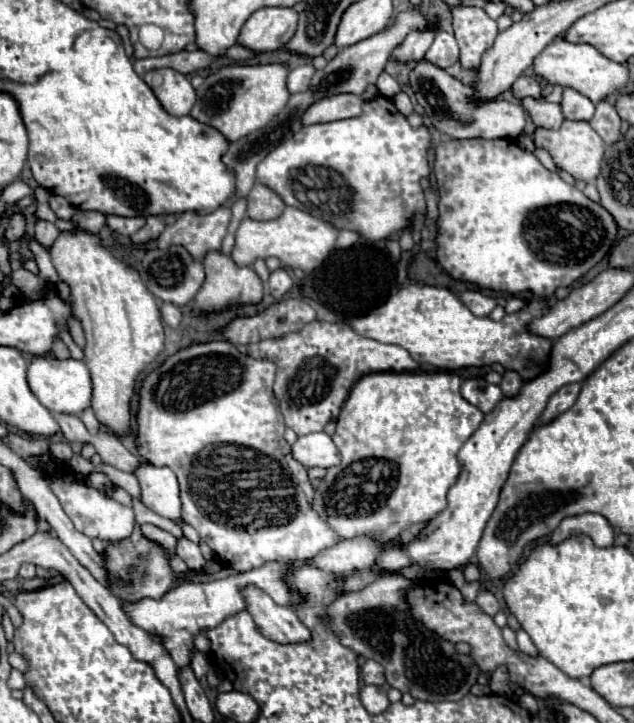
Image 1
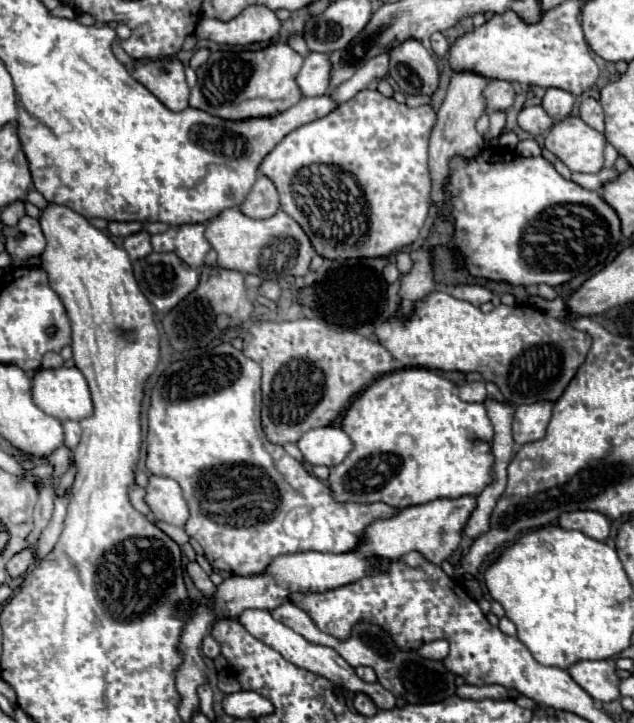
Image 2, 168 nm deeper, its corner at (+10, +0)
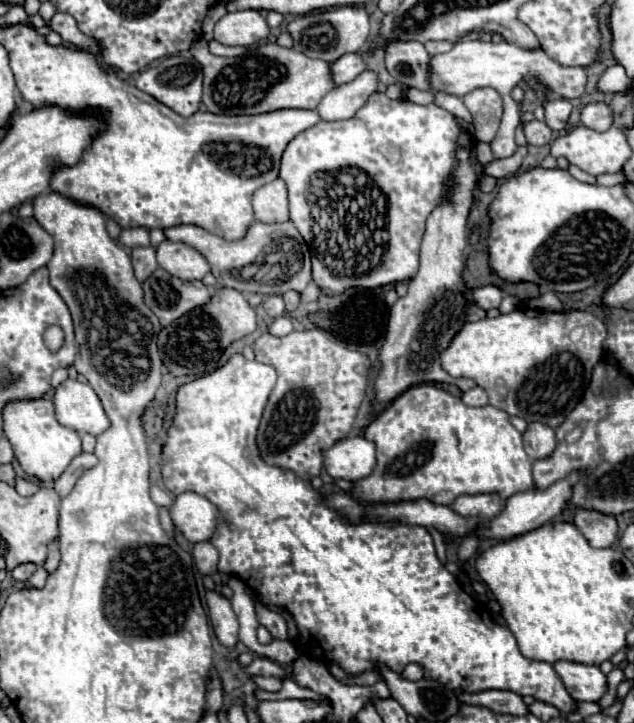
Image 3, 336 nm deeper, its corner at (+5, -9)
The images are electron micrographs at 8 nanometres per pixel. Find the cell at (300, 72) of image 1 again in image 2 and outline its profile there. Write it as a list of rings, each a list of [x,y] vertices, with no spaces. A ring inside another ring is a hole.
[[[310,53],[304,59],[302,69],[296,75],[296,85],[302,91],[302,97],[316,97],[328,93],[328,75],[330,75],[330,63],[328,55],[324,53]]]

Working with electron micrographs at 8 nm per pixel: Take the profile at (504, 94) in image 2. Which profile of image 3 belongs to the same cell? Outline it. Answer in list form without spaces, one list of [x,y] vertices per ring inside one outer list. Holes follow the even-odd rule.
[[[479,88],[463,98],[463,104],[473,116],[475,138],[479,142],[491,142],[497,134],[503,114],[503,100],[493,88]]]

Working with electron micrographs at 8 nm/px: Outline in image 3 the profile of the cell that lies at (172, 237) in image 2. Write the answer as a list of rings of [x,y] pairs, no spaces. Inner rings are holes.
[[[169,240],[159,244],[157,262],[171,276],[177,276],[181,280],[201,280],[209,272],[207,260],[197,250]]]

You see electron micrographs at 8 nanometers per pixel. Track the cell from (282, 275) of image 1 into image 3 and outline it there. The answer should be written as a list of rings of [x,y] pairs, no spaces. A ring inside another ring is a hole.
[[[263,296],[263,308],[271,318],[285,314],[285,304],[281,296]]]

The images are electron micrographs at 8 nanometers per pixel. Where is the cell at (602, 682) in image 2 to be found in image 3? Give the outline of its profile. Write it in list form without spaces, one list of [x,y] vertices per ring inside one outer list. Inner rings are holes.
[[[557,660],[553,664],[557,676],[565,684],[567,692],[575,700],[583,702],[597,702],[607,692],[607,678],[599,670],[599,666],[577,664],[569,660]]]

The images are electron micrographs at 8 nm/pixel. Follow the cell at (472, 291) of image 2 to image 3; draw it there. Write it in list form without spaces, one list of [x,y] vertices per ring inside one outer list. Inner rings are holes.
[[[483,286],[483,288],[473,290],[473,296],[475,296],[475,302],[479,308],[489,310],[489,308],[499,308],[499,304],[503,300],[503,290],[497,286]]]

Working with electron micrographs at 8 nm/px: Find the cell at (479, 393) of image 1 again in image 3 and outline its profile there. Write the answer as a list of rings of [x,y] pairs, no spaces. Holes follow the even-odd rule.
[[[475,386],[467,392],[463,392],[463,398],[461,398],[467,406],[487,406],[487,392],[481,388],[481,386]]]

